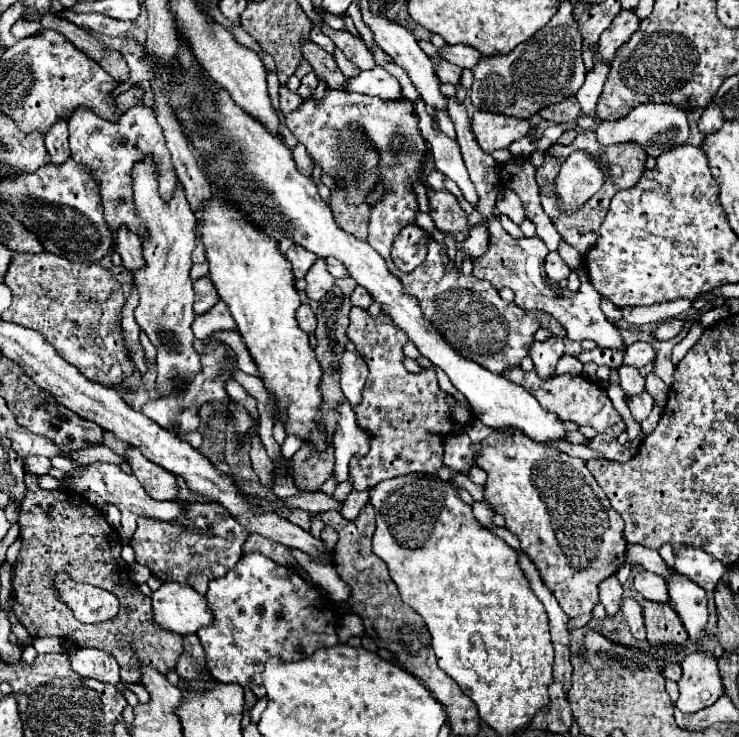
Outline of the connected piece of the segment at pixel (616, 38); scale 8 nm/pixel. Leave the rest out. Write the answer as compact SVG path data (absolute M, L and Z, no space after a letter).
M632 9L620 11L620 13L614 17L612 25L602 33L602 37L600 37L600 41L598 41L600 57L610 63L610 61L614 59L616 49L630 39L630 35L638 29L638 25L640 25L640 17L638 17Z

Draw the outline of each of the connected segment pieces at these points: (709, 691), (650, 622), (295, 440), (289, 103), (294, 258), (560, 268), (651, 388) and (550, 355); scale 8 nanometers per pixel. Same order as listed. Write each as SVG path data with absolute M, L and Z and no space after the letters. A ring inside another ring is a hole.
M694 651L680 663L682 679L678 681L680 697L676 707L682 713L696 713L714 705L722 693L722 677L718 657L710 651Z
M644 601L644 625L648 641L654 645L684 645L688 639L688 633L678 619L678 613L668 603Z
M288 435L286 437L286 441L282 443L282 457L286 457L286 459L290 459L298 449L302 447L302 439L298 437L298 435Z
M280 85L280 111L284 115L298 109L300 103L302 103L302 97L296 91L290 91L286 85Z
M296 245L290 251L286 251L286 259L292 263L292 271L294 271L296 279L302 279L308 273L308 269L314 265L314 261L316 261L314 253L310 253L308 249L302 249L300 245Z
M552 251L548 253L546 257L546 283L548 287L556 293L556 295L562 295L562 287L558 285L562 279L566 279L570 275L570 267L562 261L562 257L558 255L558 251Z
M654 371L646 375L646 389L648 389L648 393L654 397L654 403L666 405L666 399L668 399L668 387L666 387L666 383L664 383Z
M550 337L546 341L534 341L530 347L530 359L540 379L550 379L556 371L556 363L564 353L562 337Z

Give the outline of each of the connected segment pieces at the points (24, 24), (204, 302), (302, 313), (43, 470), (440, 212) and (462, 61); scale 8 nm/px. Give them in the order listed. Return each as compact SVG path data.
M20 19L20 21L16 21L16 23L12 25L12 35L14 35L16 39L22 39L22 37L30 37L30 35L38 33L40 29L42 29L42 27L40 27L38 21L26 21L26 19Z
M210 277L196 279L194 281L194 293L196 293L196 301L194 301L194 313L196 315L204 315L220 301L220 295L218 295L214 283L210 281Z
M302 303L296 311L296 319L300 323L300 327L306 331L306 333L312 333L316 329L316 315L312 311L312 307L308 303Z
M26 457L24 467L26 467L26 471L30 471L34 475L46 475L48 469L50 469L50 459L46 459L46 457Z
M428 191L430 197L430 215L440 231L464 231L468 227L468 215L460 207L458 199L448 191Z
M448 45L448 47L440 49L440 55L442 55L442 59L446 59L462 69L472 69L474 65L478 65L484 59L484 55L470 45Z

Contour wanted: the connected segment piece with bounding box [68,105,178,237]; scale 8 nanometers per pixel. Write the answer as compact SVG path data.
M78 107L72 117L68 119L70 125L70 151L74 161L84 163L92 169L94 177L100 181L100 195L104 203L104 217L110 229L116 229L120 225L126 225L130 231L144 235L144 225L136 217L134 203L132 203L132 181L130 181L130 169L134 161L142 159L144 155L152 155L160 169L160 193L162 197L170 199L172 191L178 183L178 177L174 173L174 165L170 163L170 151L166 149L162 129L148 107L132 107L126 111L118 121L106 121L92 113L88 107Z

